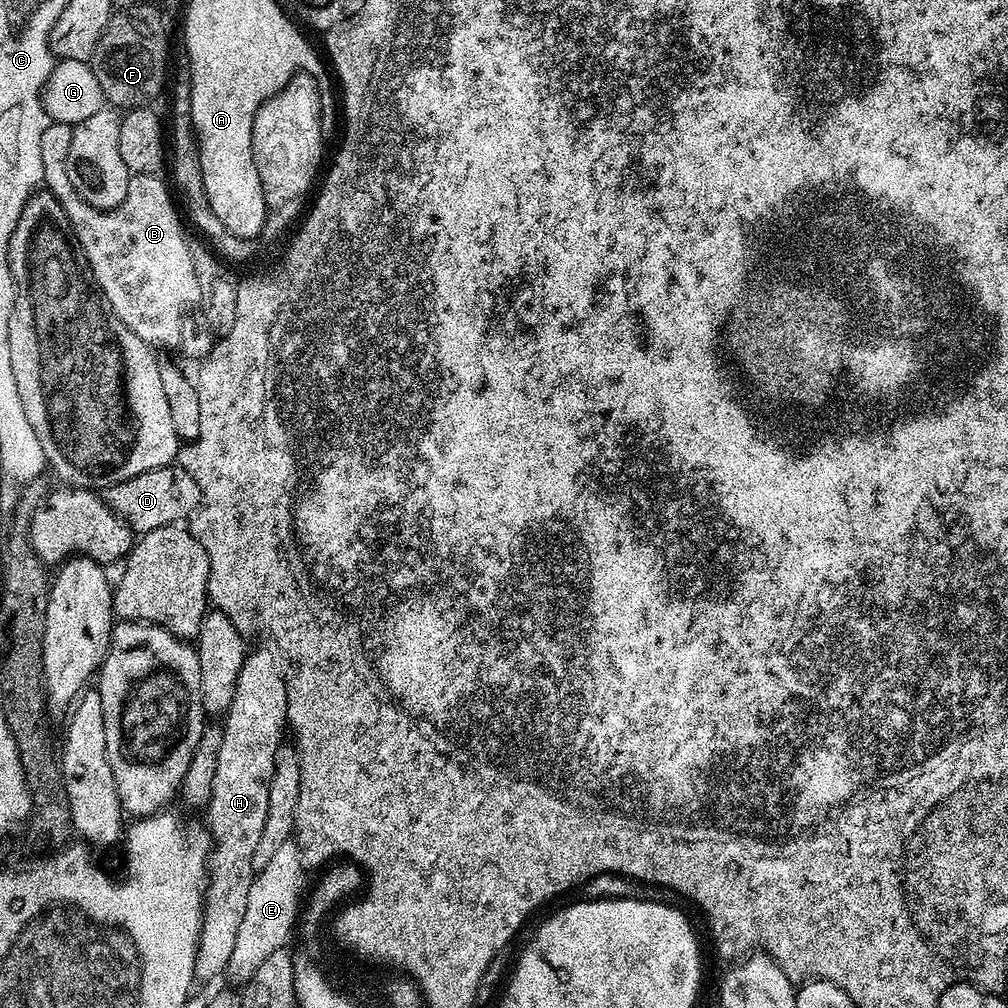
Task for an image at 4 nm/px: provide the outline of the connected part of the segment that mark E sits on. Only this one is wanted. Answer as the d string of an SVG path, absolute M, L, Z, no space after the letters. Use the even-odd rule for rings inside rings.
M292 842L278 846L274 858L267 863L266 868L253 875L250 895L246 898L246 915L242 918L234 951L230 953L230 962L224 971L226 980L236 984L232 986L243 986L272 951L288 944L288 935L291 932L293 935L302 911L302 897L306 892L304 875L304 863Z

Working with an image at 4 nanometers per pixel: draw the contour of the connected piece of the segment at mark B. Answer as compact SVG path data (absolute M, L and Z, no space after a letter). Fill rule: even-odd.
M50 122L42 134L42 170L43 183L47 191L53 192L68 219L68 226L79 251L82 253L88 271L91 272L96 287L103 294L104 300L142 342L151 344L153 349L175 349L179 345L179 334L184 318L199 305L200 287L198 274L194 270L194 258L190 258L189 237L184 236L180 225L180 216L176 213L176 204L168 193L168 188L159 179L159 175L129 175L126 198L117 208L101 210L90 206L70 186L70 178L64 173L64 163L68 157L68 138L72 135L73 125Z

